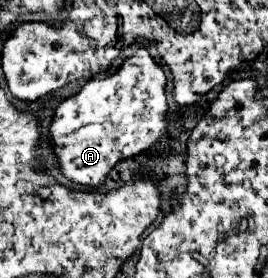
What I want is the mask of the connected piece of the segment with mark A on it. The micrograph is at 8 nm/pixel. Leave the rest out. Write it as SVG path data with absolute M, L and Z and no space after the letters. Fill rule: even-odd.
M139 48L137 54L125 60L125 64L111 78L89 80L79 94L63 100L57 106L53 122L49 126L49 140L53 152L57 154L57 162L63 176L87 188L105 186L109 172L119 160L145 152L151 144L157 142L161 134L165 134L167 128L165 112L167 112L167 96L165 96L163 68L149 56L147 48Z

